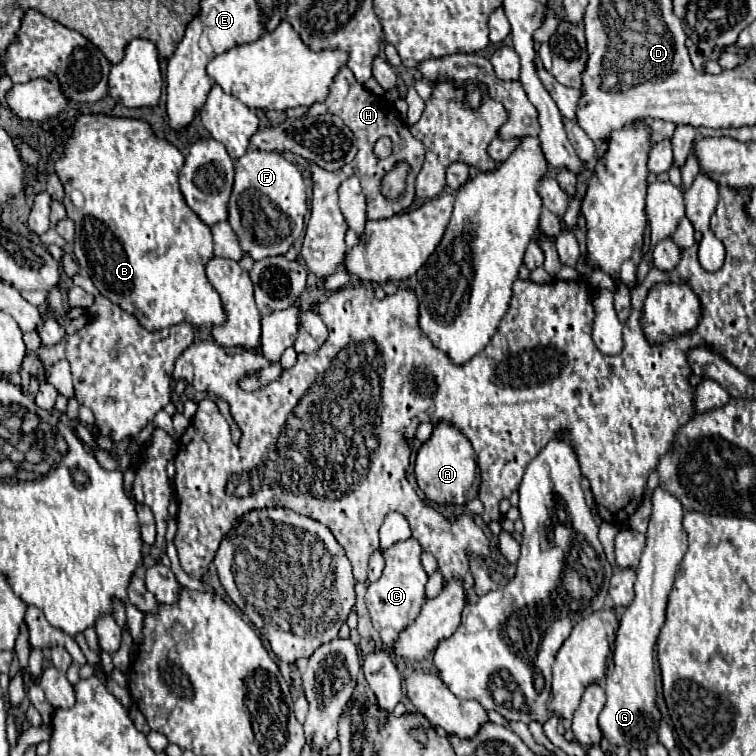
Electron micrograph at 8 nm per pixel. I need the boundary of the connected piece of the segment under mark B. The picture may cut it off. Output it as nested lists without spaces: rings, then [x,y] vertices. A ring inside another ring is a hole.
[[[82,115],[74,123],[64,149],[54,153],[54,165],[66,191],[64,207],[68,217],[76,223],[74,257],[106,299],[134,317],[136,311],[142,313],[144,317],[136,319],[148,331],[160,331],[180,323],[188,323],[196,331],[210,331],[226,321],[224,303],[206,277],[206,265],[212,259],[212,233],[182,199],[178,173],[184,165],[184,157],[174,145],[156,139],[150,125],[138,119]],[[74,189],[86,199],[82,209],[70,203]]]

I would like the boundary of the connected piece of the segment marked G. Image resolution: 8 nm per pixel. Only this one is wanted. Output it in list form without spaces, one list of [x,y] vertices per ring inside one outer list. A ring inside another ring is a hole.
[[[660,487],[652,495],[652,515],[646,531],[646,549],[640,565],[636,567],[636,597],[620,619],[616,631],[616,647],[606,673],[608,701],[600,713],[600,729],[612,745],[624,745],[628,749],[646,751],[648,745],[658,741],[660,711],[656,709],[654,689],[654,645],[664,623],[666,599],[674,583],[674,573],[686,553],[686,533],[682,529],[684,509],[672,495],[666,495]]]

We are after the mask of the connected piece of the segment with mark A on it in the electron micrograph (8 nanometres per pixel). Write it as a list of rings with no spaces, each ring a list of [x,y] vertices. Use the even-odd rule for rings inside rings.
[[[448,423],[434,425],[432,437],[420,447],[416,455],[414,471],[416,471],[418,487],[426,493],[430,501],[438,505],[446,505],[446,503],[464,505],[470,499],[478,497],[480,471],[476,465],[476,455],[470,441],[454,425]]]

